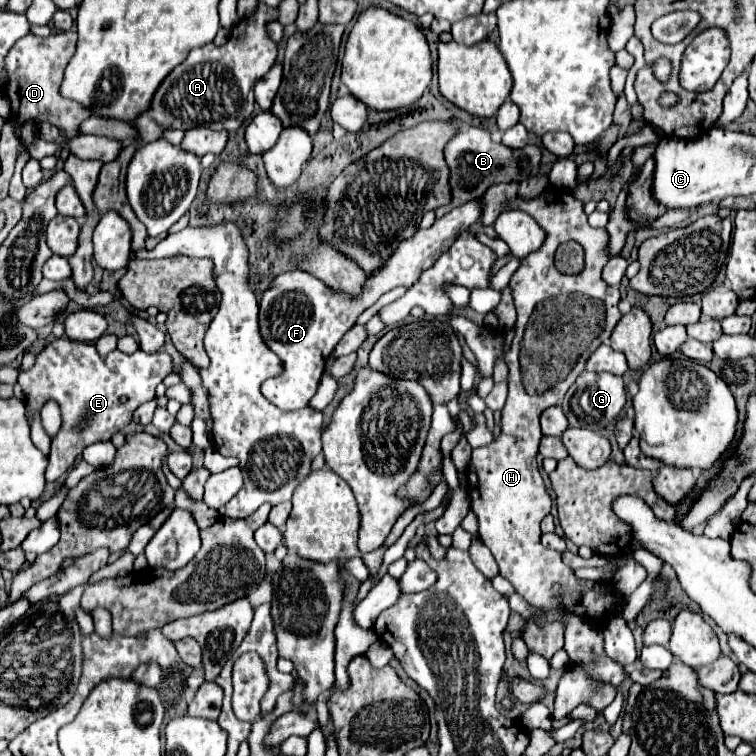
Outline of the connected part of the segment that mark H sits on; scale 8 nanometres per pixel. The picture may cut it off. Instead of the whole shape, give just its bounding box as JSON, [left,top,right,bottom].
[468,186,622,622]

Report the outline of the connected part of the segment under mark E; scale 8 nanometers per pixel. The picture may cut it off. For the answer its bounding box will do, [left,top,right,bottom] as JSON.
[18,336,172,482]

